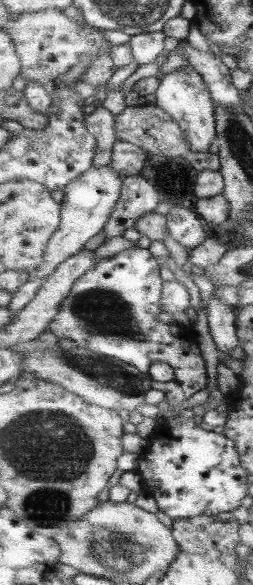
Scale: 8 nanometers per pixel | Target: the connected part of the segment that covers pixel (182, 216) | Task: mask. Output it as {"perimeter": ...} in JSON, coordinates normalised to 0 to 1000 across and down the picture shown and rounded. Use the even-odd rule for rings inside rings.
{"perimeter":[[[696,350],[660,369],[676,402],[731,422],[775,426],[830,405],[779,361]]]}

